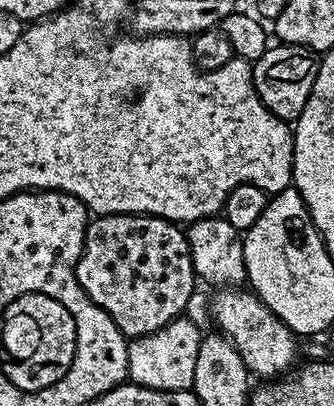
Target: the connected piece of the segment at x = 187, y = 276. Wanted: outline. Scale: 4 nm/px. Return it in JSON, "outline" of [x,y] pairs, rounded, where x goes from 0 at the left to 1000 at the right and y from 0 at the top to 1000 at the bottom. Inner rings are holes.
{"outline":[[[302,530],[257,552],[249,621],[225,655],[225,680],[260,729],[350,800],[371,830],[443,825],[551,773],[584,717],[590,680],[551,562],[470,530]]]}

